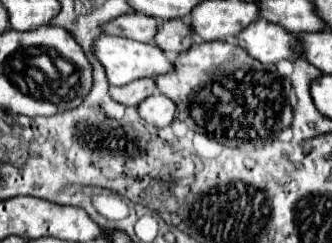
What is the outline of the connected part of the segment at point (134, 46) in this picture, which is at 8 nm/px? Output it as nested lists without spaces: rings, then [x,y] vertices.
[[[102,35],[94,43],[94,53],[102,61],[102,65],[106,67],[106,75],[108,75],[110,85],[126,85],[126,83],[136,81],[136,79],[142,79],[142,77],[156,79],[158,75],[166,75],[166,73],[172,73],[174,71],[172,59],[168,59],[166,53],[158,45],[140,43],[140,41],[126,39],[126,37]]]

